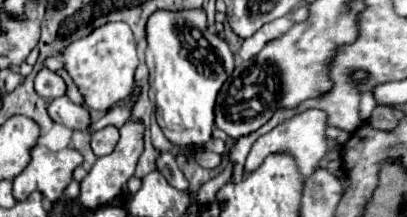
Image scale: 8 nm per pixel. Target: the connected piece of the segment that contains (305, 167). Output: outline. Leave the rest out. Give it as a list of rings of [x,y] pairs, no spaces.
[[[306,110],[302,114],[296,114],[292,120],[284,122],[284,124],[278,124],[274,130],[270,130],[268,134],[260,136],[254,142],[254,146],[252,146],[252,150],[250,150],[248,158],[246,158],[246,164],[244,164],[244,172],[250,174],[252,170],[258,170],[258,166],[264,162],[264,158],[268,154],[288,152],[288,154],[292,154],[292,158],[296,158],[300,174],[302,176],[310,176],[318,168],[322,156],[328,150],[324,130],[326,130],[326,114],[322,110]]]

